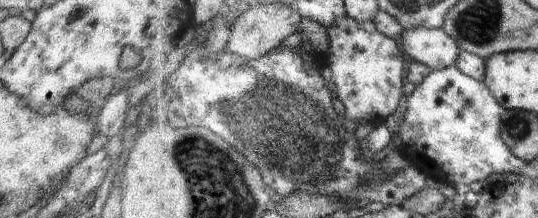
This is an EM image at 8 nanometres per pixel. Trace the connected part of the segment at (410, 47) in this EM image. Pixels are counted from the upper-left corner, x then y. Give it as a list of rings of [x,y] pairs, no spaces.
[[[444,29],[406,30],[401,42],[410,59],[427,64],[433,71],[457,65],[463,52],[456,38]]]

